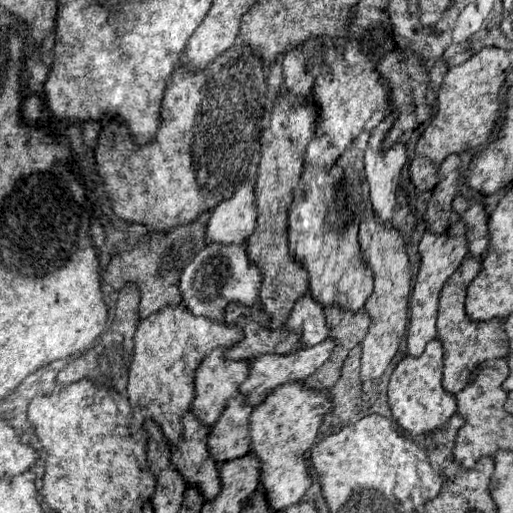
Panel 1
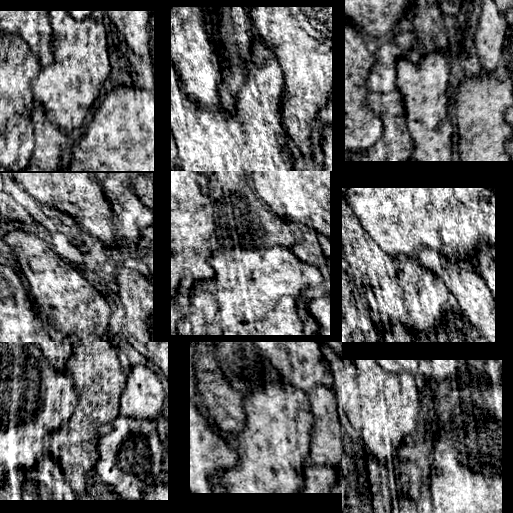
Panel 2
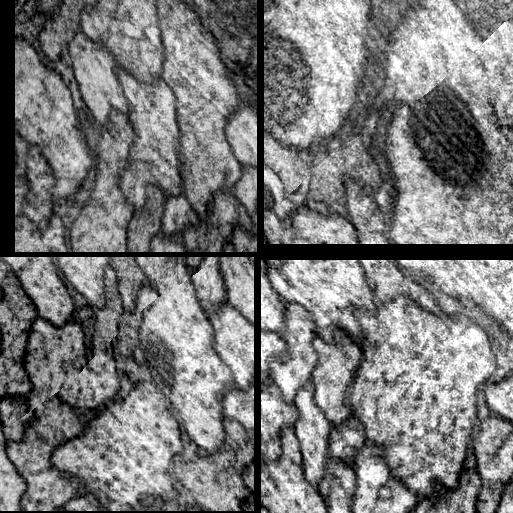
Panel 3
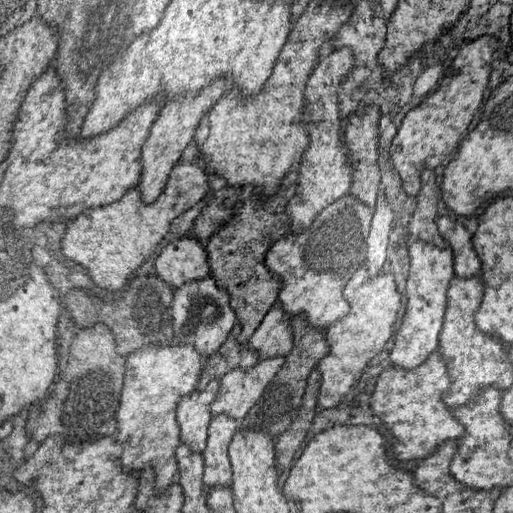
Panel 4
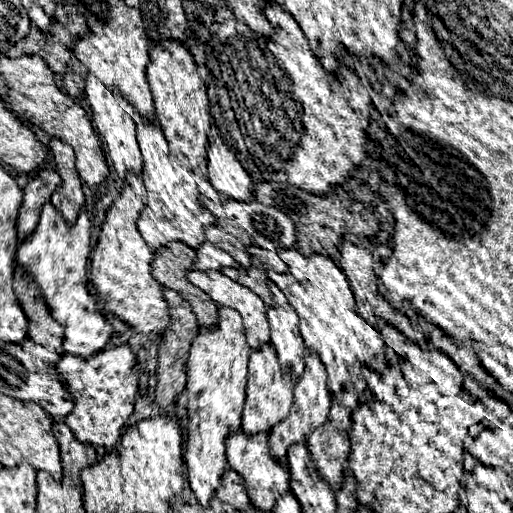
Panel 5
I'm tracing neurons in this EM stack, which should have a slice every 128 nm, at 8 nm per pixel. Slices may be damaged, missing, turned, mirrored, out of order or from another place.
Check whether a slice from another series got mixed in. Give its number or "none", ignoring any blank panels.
none

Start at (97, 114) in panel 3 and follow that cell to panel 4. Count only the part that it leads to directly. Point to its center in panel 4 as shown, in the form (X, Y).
(381, 223)

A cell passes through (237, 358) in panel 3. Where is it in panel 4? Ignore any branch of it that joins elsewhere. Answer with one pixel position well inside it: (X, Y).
(217, 469)

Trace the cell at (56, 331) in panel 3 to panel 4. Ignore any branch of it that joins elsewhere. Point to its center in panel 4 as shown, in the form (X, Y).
(407, 399)

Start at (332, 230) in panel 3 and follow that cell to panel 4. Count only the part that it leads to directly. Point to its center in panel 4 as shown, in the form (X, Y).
(159, 375)

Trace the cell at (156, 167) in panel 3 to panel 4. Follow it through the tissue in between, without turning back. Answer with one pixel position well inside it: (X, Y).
(318, 262)

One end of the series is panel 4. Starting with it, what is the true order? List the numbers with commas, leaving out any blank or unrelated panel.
4, 2, 1, 5, 3

